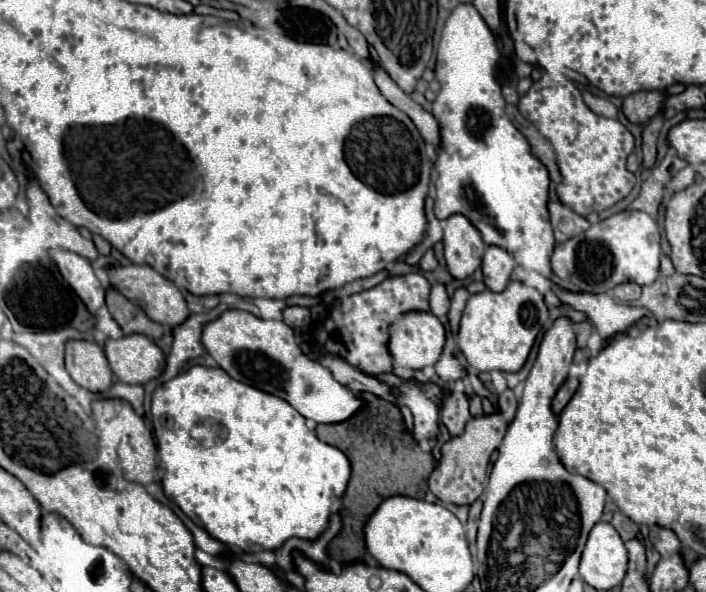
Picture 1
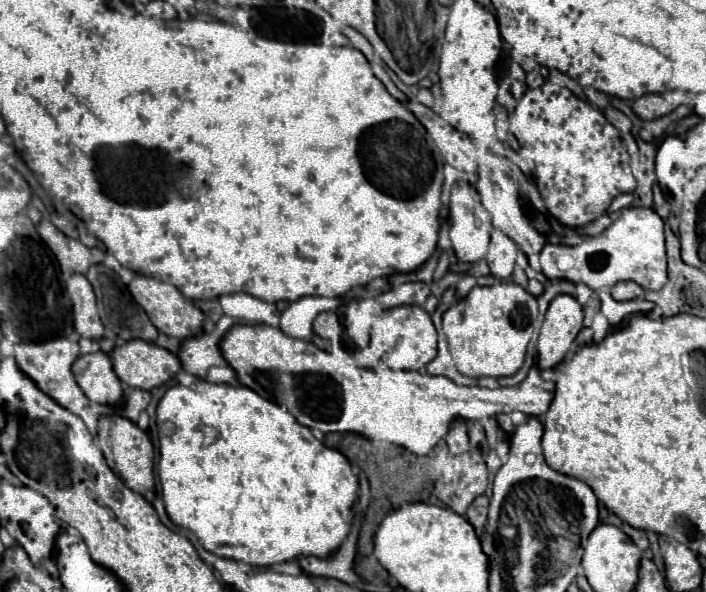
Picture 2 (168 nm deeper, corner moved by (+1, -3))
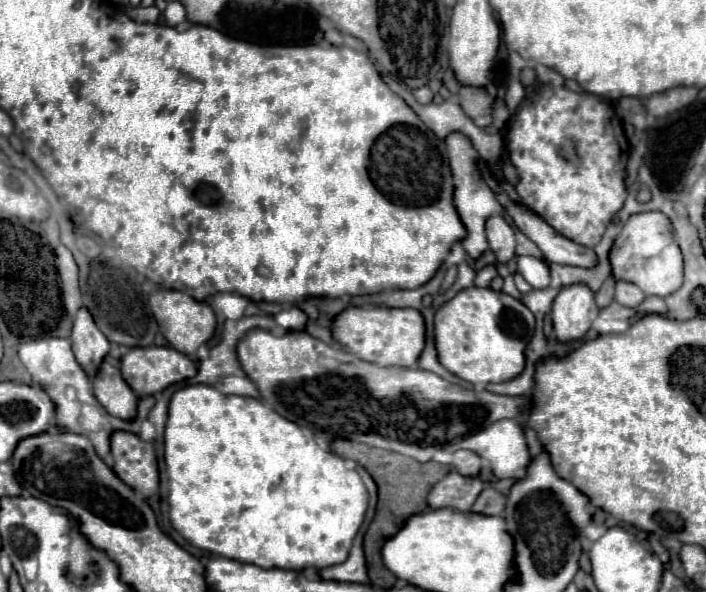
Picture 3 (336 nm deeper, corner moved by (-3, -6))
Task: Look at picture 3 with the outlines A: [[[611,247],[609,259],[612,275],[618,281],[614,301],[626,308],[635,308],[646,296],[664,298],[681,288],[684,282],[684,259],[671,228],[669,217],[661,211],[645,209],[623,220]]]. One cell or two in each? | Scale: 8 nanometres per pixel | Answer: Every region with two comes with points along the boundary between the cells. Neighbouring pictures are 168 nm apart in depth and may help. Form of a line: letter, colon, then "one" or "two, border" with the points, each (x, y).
A: two, border (617, 280), (631, 281), (646, 295)

